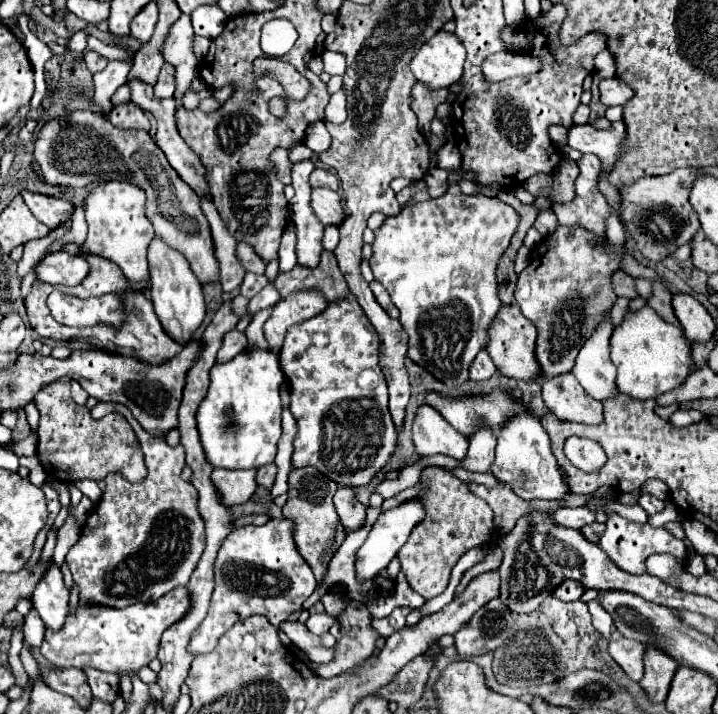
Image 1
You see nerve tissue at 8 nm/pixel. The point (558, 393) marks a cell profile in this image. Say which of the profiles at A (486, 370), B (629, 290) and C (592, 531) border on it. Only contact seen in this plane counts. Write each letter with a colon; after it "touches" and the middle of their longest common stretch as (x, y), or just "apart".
A: apart
B: apart
C: apart

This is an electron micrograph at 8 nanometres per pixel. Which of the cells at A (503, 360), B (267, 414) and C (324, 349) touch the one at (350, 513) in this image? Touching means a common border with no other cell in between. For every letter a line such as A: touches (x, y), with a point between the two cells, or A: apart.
A: apart
B: apart
C: touches (345, 485)

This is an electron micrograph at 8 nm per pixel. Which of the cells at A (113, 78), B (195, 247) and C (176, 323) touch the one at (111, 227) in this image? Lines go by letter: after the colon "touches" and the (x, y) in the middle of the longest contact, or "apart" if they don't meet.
A: apart
B: touches (145, 200)
C: touches (147, 260)

